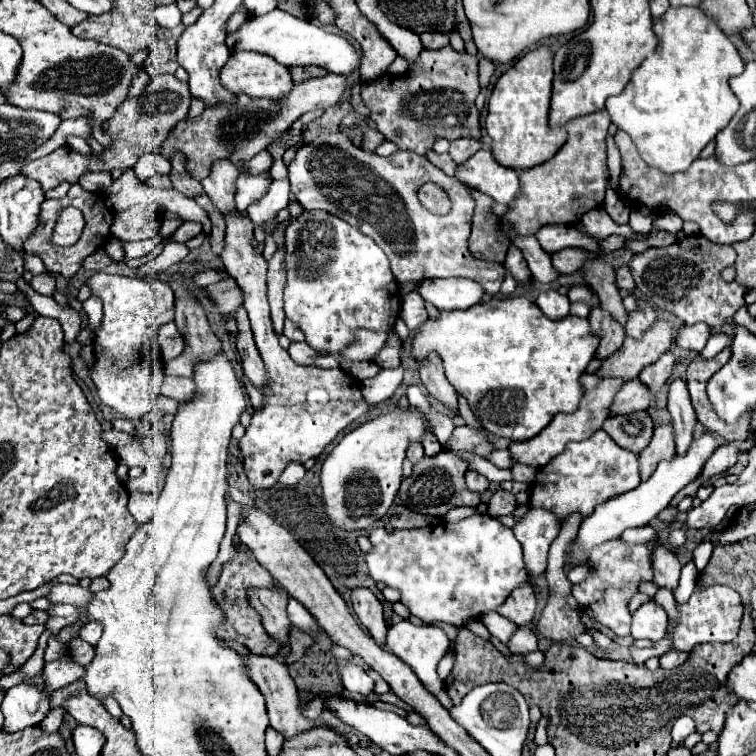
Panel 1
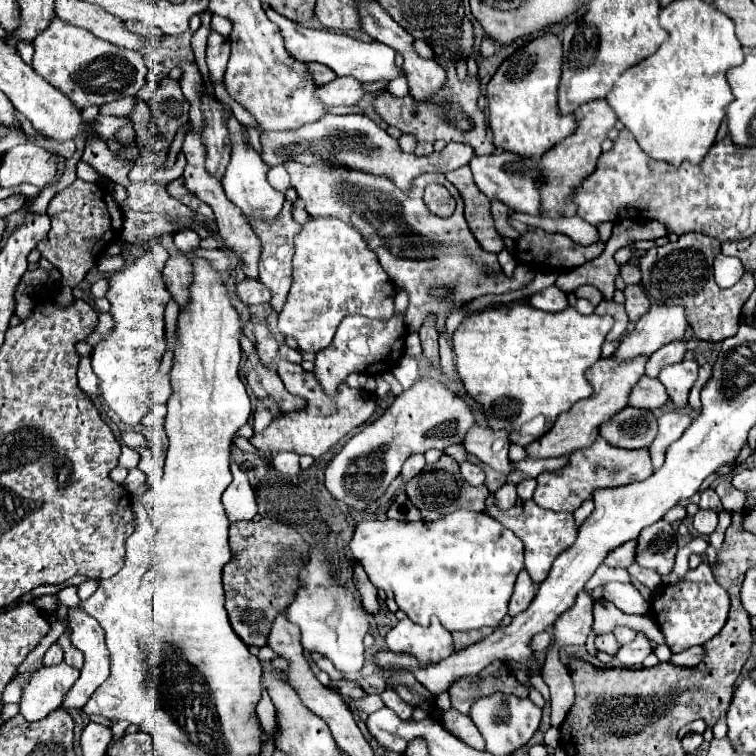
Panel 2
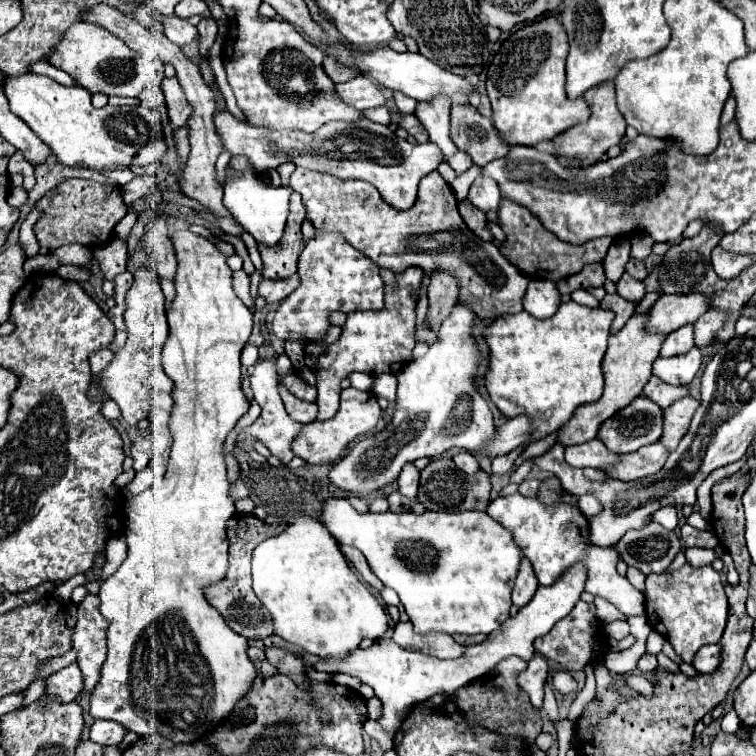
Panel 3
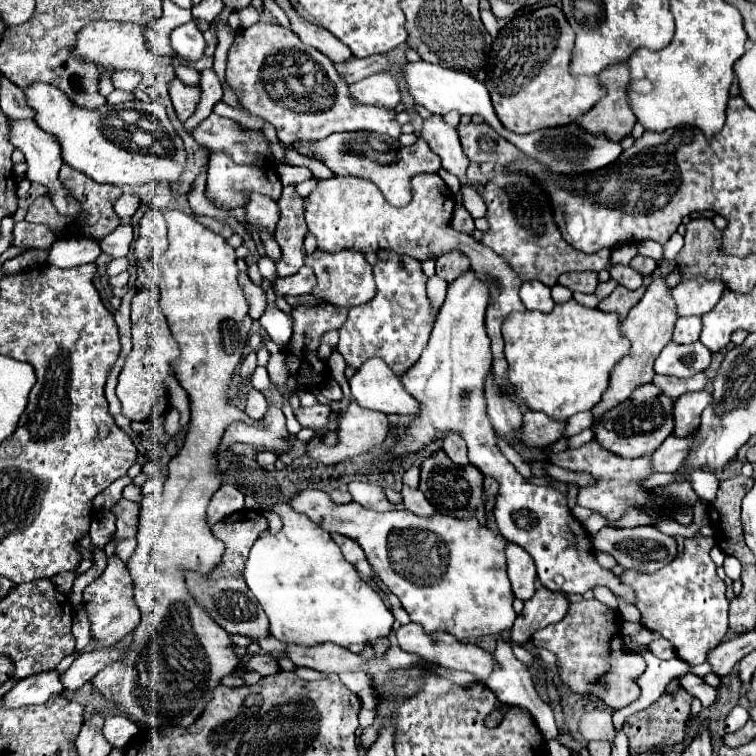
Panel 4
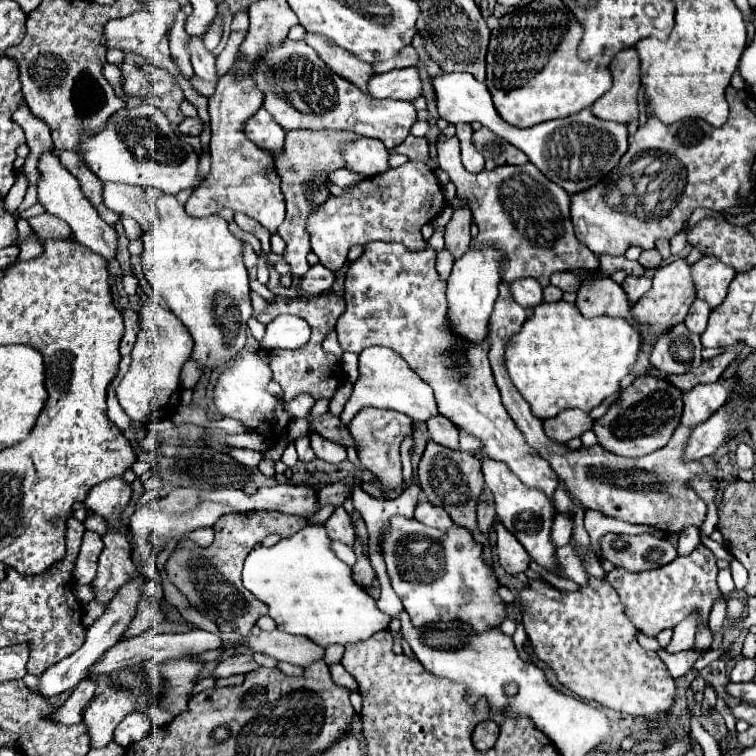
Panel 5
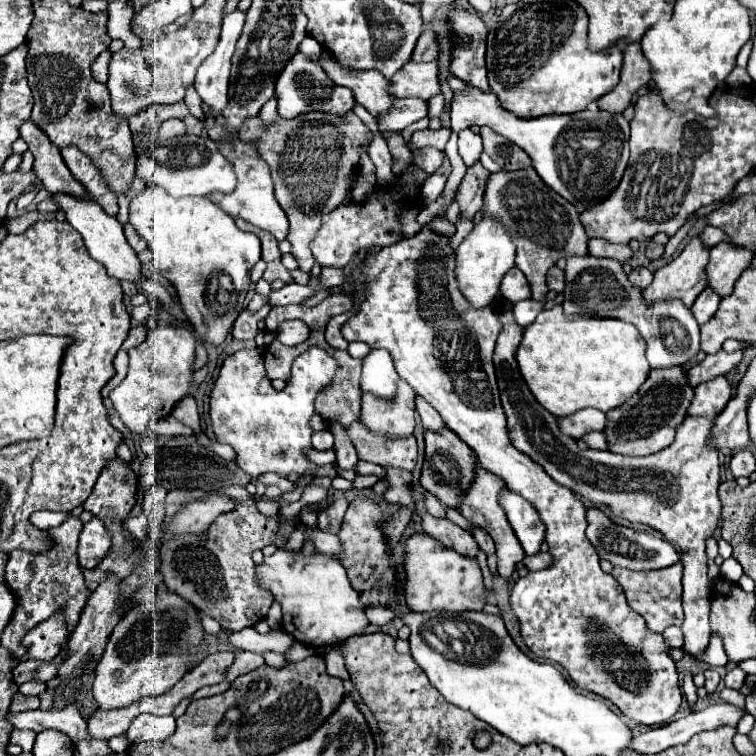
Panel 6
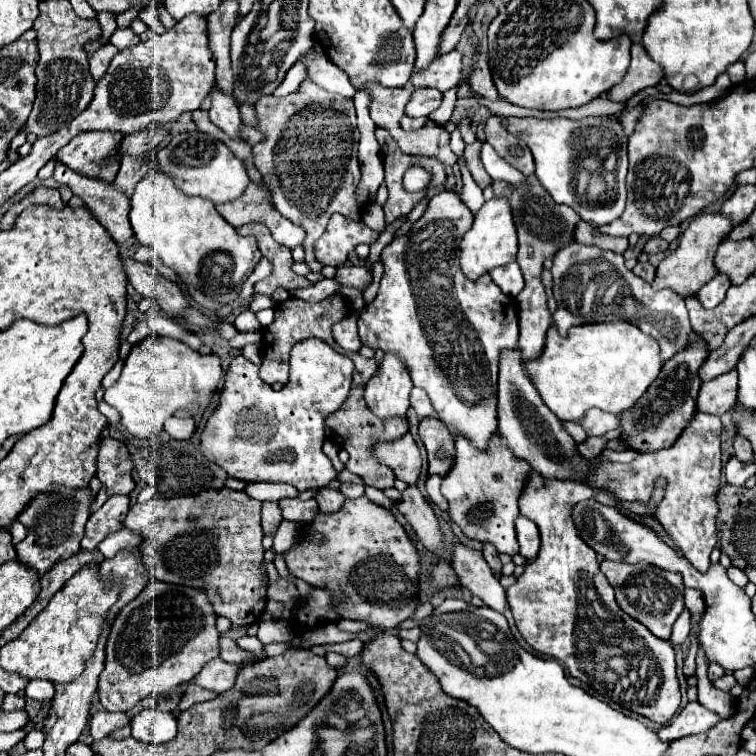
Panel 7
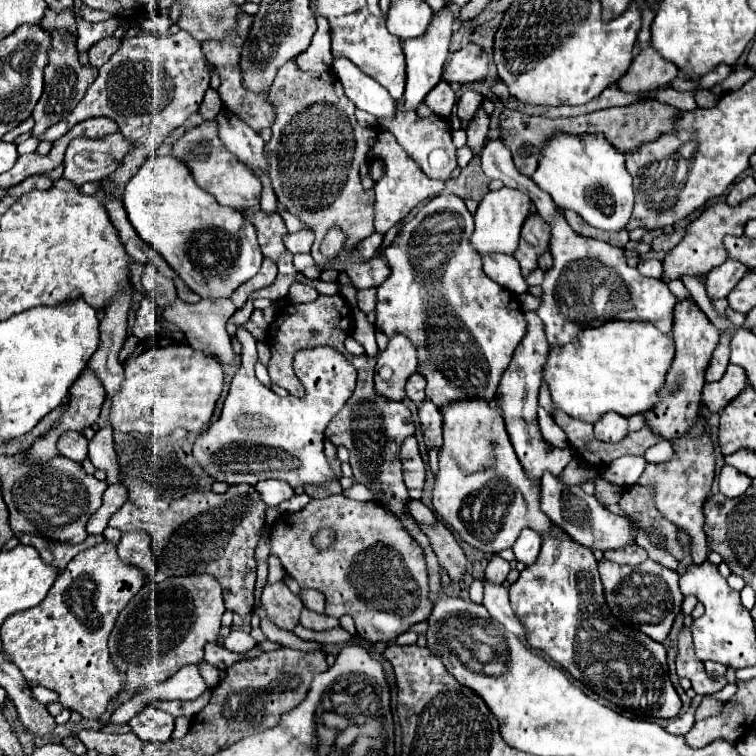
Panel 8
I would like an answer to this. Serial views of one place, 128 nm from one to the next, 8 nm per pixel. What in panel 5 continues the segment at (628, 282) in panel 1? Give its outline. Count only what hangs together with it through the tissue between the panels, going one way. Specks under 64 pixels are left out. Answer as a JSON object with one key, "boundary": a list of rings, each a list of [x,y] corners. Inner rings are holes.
{"boundary":[[[644,250],[638,258],[638,262],[646,268],[646,270],[654,270],[658,266],[662,266],[662,256],[658,254],[658,250]]]}

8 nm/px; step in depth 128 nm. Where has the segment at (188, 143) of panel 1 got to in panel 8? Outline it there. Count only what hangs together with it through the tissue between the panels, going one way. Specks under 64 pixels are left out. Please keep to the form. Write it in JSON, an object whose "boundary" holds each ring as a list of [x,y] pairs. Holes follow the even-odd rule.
{"boundary":[[[468,44],[460,48],[458,52],[450,54],[448,62],[444,64],[444,76],[442,80],[448,84],[470,84],[488,74],[488,56],[486,52],[476,46]]]}

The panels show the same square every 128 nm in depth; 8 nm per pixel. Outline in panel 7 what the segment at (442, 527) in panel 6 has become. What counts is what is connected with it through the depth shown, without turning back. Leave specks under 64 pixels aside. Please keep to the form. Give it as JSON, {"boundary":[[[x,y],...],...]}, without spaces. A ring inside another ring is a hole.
{"boundary":[[[462,542],[452,544],[452,566],[460,576],[462,588],[470,590],[474,596],[482,598],[486,606],[496,612],[506,608],[506,590],[500,586],[498,578],[492,574],[480,550],[470,548]]]}

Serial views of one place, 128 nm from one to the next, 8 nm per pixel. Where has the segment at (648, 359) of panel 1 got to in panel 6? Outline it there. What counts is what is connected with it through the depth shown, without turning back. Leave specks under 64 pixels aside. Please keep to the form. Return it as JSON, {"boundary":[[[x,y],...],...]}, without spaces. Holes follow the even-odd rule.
{"boundary":[[[726,242],[716,244],[710,250],[710,260],[708,260],[708,288],[716,290],[718,296],[728,296],[734,290],[734,282],[738,276],[750,266],[752,262],[752,252],[734,248]]]}

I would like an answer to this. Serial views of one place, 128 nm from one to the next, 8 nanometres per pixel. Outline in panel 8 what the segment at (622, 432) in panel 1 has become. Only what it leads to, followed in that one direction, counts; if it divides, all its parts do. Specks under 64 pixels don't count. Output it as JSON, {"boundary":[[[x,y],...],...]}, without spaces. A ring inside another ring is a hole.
{"boundary":[[[682,300],[674,310],[672,338],[676,344],[676,356],[672,360],[672,366],[668,368],[664,388],[660,388],[660,400],[656,400],[656,404],[648,412],[644,412],[646,426],[652,428],[652,432],[660,432],[660,438],[664,440],[680,438],[696,424],[700,412],[700,396],[704,388],[704,372],[718,344],[720,332],[706,318],[706,314],[696,306],[696,302]]]}

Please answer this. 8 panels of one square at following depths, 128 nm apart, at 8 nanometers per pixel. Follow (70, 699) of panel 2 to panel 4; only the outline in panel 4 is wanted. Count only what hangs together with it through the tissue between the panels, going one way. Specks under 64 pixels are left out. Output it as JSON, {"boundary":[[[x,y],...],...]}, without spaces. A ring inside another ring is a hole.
{"boundary":[[[116,556],[108,560],[108,568],[104,570],[104,574],[84,588],[82,604],[90,618],[90,640],[96,642],[94,650],[102,650],[118,644],[140,622],[140,612],[132,596],[132,578],[128,576],[126,564]]]}

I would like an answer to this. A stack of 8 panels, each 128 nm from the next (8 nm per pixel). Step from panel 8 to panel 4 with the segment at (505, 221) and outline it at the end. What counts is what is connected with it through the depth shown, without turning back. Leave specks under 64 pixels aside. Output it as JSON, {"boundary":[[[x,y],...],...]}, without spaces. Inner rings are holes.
{"boundary":[[[472,270],[448,286],[444,306],[440,308],[420,362],[400,376],[406,392],[424,404],[424,412],[420,412],[420,416],[412,416],[404,438],[400,438],[392,450],[370,460],[372,470],[388,472],[396,458],[424,450],[432,442],[442,440],[446,432],[460,434],[468,444],[470,464],[500,482],[500,492],[492,512],[496,526],[508,542],[524,548],[534,558],[542,586],[566,594],[584,594],[594,586],[606,586],[622,602],[636,604],[636,594],[632,588],[628,588],[628,584],[624,584],[612,570],[606,570],[596,562],[590,534],[568,510],[566,496],[552,486],[526,484],[518,470],[498,450],[498,436],[488,420],[484,398],[484,382],[492,364],[490,338],[484,328],[486,306],[488,286],[478,280]]]}

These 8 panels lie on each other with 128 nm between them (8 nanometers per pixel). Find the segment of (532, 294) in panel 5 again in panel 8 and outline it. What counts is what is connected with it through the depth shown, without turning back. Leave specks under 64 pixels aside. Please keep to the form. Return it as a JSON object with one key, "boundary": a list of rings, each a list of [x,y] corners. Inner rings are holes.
{"boundary":[[[482,254],[482,264],[486,276],[490,276],[496,284],[520,296],[528,290],[526,280],[520,274],[520,266],[512,256],[506,254]]]}

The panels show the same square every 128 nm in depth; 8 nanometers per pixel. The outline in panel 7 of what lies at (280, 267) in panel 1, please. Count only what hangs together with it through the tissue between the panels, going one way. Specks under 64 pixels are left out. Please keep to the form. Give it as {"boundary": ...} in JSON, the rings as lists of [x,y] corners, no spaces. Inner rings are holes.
{"boundary":[[[304,80],[298,92],[284,98],[264,96],[254,108],[256,116],[260,116],[256,128],[264,134],[264,140],[252,148],[254,166],[260,170],[264,184],[270,190],[276,210],[296,226],[304,228],[304,262],[312,272],[320,272],[320,262],[314,258],[312,248],[326,230],[328,218],[334,212],[354,220],[362,218],[362,208],[354,198],[360,182],[356,158],[360,134],[356,130],[354,104],[340,94],[330,94]]]}

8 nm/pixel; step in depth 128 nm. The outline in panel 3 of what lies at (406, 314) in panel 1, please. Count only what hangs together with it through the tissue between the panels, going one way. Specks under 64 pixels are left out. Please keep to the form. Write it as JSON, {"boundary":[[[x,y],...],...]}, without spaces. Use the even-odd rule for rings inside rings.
{"boundary":[[[296,168],[290,178],[290,186],[302,194],[306,214],[318,232],[344,234],[348,244],[364,252],[380,268],[392,270],[394,274],[400,274],[404,272],[404,268],[410,268],[410,266],[422,268],[424,274],[442,272],[442,270],[450,272],[452,276],[456,276],[456,282],[458,282],[458,302],[472,306],[472,310],[482,320],[494,320],[496,316],[514,314],[522,310],[522,298],[528,288],[530,278],[522,274],[520,270],[516,270],[506,258],[502,258],[500,250],[494,244],[484,242],[476,234],[470,232],[462,216],[458,214],[458,200],[452,188],[444,182],[444,178],[438,172],[430,172],[428,176],[420,180],[416,204],[408,210],[398,210],[398,208],[388,206],[388,202],[384,202],[382,196],[378,196],[378,190],[364,180],[342,180],[342,178],[320,174],[308,168]]]}

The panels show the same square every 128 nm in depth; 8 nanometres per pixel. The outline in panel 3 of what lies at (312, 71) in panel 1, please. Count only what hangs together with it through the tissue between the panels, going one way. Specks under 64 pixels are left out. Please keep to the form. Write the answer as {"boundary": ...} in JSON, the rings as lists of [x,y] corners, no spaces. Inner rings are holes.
{"boundary":[[[326,56],[326,58],[324,58],[324,72],[328,74],[328,78],[330,78],[334,84],[346,82],[346,80],[358,76],[358,72],[356,72],[354,68],[346,68],[346,66],[338,64],[332,56]]]}

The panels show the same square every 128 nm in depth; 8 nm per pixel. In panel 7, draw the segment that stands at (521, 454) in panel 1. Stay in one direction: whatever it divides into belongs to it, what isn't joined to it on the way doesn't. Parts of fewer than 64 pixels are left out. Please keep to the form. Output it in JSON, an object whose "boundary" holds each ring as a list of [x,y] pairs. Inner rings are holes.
{"boundary":[[[702,214],[690,222],[690,226],[684,230],[680,246],[660,262],[660,268],[656,268],[656,278],[652,282],[652,288],[662,290],[670,288],[678,292],[680,296],[692,296],[696,294],[706,282],[710,282],[718,272],[714,266],[714,252],[722,238],[732,230],[732,224],[722,214]]]}

